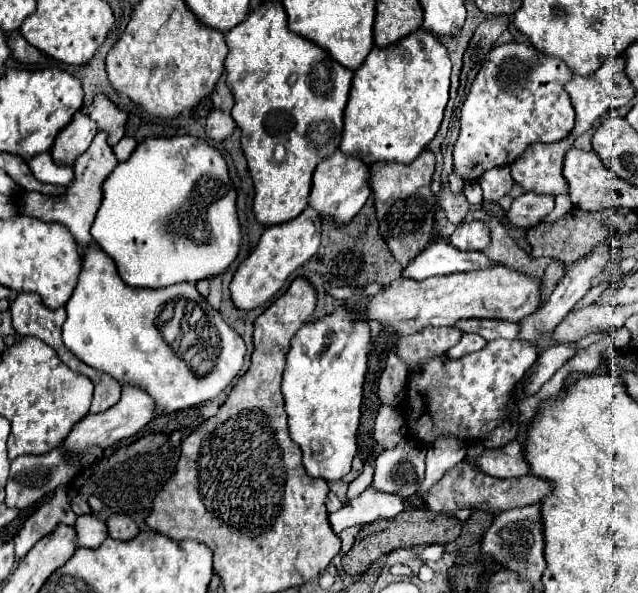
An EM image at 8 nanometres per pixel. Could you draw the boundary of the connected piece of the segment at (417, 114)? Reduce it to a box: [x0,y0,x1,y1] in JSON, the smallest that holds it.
[341,28,449,164]

